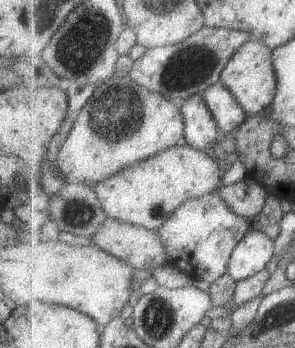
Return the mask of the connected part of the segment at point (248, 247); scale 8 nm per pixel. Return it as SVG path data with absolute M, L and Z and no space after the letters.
M258 226L236 248L229 265L229 274L238 282L256 277L274 258L276 242L258 230Z

